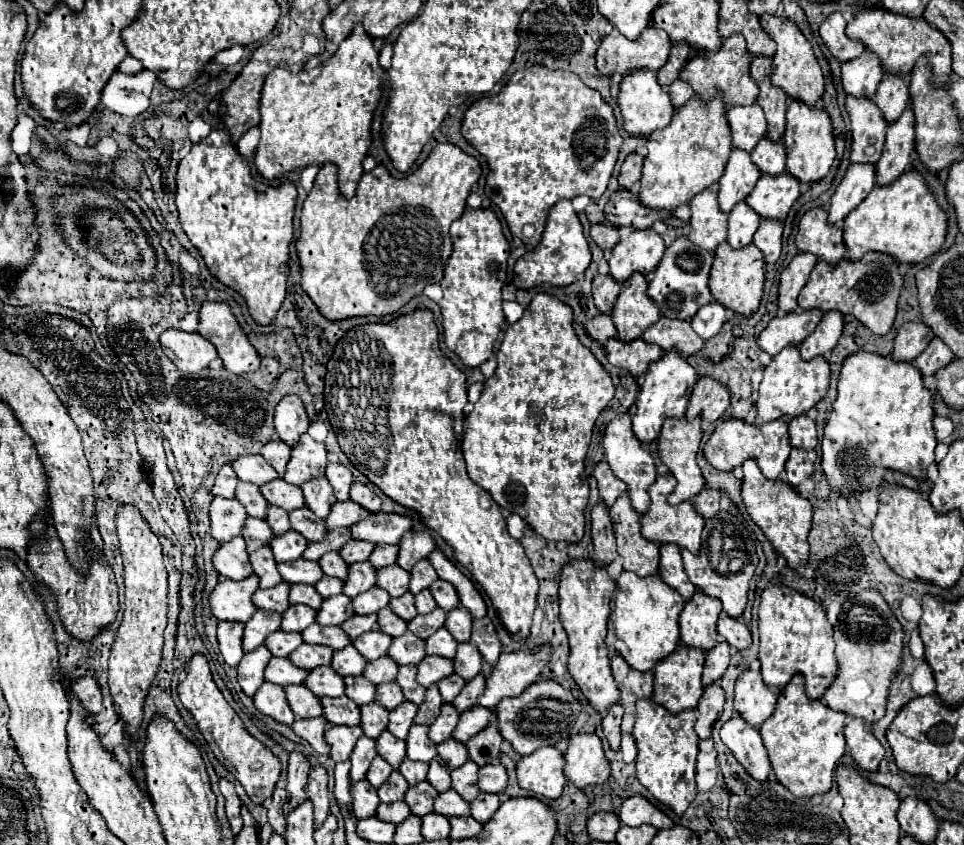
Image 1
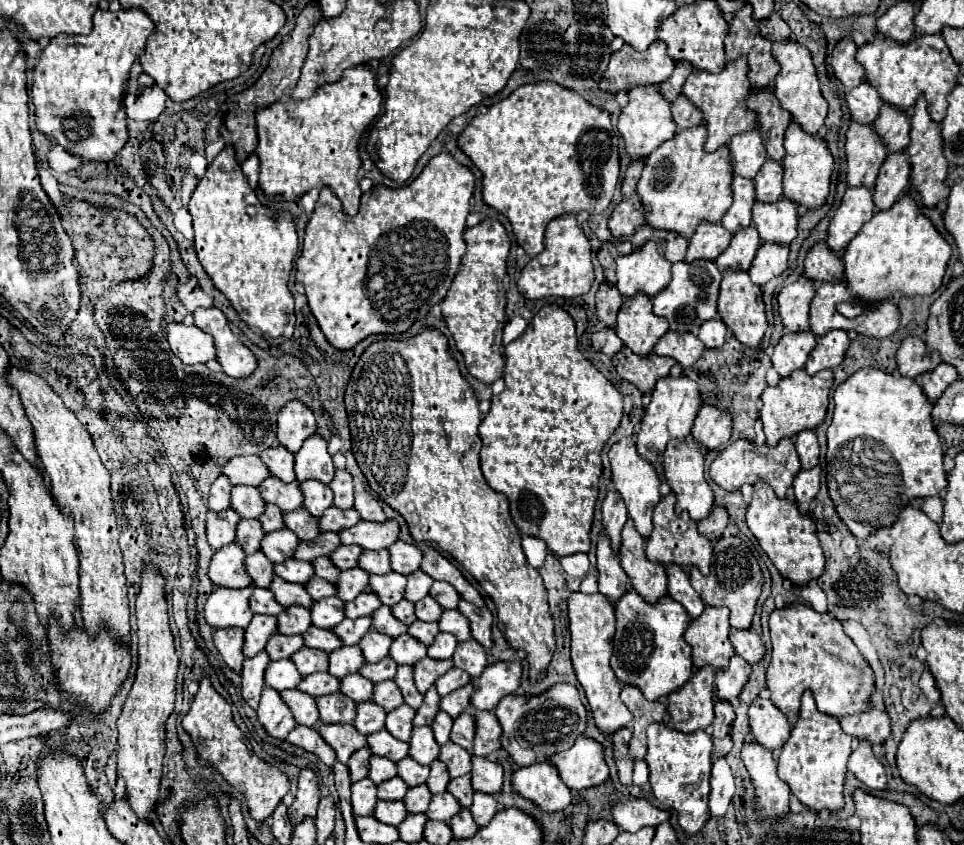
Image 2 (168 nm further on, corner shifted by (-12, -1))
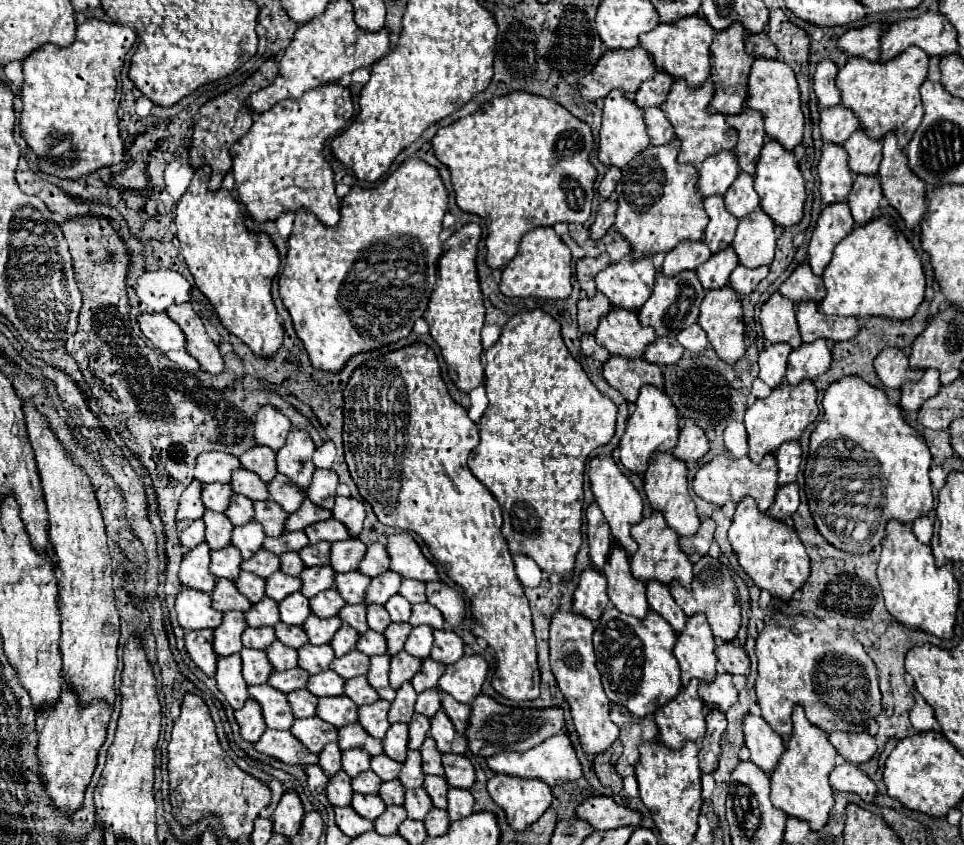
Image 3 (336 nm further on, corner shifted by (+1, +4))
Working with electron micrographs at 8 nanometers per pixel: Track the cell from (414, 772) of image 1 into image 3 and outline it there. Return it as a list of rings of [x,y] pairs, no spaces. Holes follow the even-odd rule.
[[[375,755],[375,757],[371,759],[371,769],[381,777],[381,781],[397,779],[401,767],[403,767],[403,763],[395,763],[395,761],[389,759],[387,755]]]

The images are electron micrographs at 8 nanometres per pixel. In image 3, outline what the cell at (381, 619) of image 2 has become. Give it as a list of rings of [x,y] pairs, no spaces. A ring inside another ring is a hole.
[[[361,603],[359,605],[343,605],[339,611],[339,619],[345,621],[347,625],[351,625],[359,633],[365,633],[369,629],[367,621],[365,621],[365,607]]]

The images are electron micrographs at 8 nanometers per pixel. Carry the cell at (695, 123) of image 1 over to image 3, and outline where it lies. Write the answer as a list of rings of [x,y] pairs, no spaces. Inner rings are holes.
[[[673,139],[667,145],[661,147],[647,147],[643,153],[639,153],[631,163],[623,169],[623,177],[615,187],[617,197],[617,219],[613,223],[615,231],[629,241],[631,245],[631,259],[651,257],[655,253],[669,253],[675,249],[681,241],[699,241],[703,237],[703,231],[707,227],[707,215],[703,211],[703,201],[699,199],[695,185],[697,185],[697,169],[693,165],[681,165],[677,163],[679,153],[679,141]]]

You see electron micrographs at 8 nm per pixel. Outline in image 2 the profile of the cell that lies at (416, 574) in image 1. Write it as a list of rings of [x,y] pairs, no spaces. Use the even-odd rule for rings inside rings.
[[[416,570],[416,572],[412,572],[408,576],[408,586],[406,586],[406,596],[404,598],[412,600],[412,602],[418,602],[418,600],[422,600],[428,594],[428,588],[432,584],[434,584],[434,580],[426,572]]]

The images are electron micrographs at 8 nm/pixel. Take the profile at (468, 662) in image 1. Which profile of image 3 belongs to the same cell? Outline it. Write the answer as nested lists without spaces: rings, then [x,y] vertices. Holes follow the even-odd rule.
[[[435,629],[435,643],[431,647],[431,659],[451,665],[463,657],[463,641],[451,629]]]

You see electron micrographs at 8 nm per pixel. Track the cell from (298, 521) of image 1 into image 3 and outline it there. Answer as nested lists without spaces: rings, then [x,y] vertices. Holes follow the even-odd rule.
[[[271,499],[255,501],[253,511],[255,511],[255,521],[259,521],[263,525],[263,531],[267,537],[277,537],[283,533],[283,523],[285,523],[287,515],[275,501],[271,501]]]

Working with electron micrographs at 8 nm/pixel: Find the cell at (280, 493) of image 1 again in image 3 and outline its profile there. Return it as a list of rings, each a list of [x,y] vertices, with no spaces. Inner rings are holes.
[[[247,469],[233,471],[231,489],[233,489],[233,493],[241,493],[241,495],[253,499],[253,501],[265,501],[269,497],[267,485]]]

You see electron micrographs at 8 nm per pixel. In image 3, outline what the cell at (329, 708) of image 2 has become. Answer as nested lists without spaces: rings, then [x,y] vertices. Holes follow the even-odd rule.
[[[307,689],[287,693],[287,701],[289,701],[291,711],[293,711],[295,717],[313,717],[315,715],[317,697],[311,695]]]

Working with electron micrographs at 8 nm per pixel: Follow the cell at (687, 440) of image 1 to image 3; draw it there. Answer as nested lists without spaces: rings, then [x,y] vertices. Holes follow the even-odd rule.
[[[657,453],[655,459],[649,463],[649,469],[645,471],[645,495],[653,511],[659,511],[665,517],[665,523],[679,535],[679,537],[691,537],[699,529],[699,517],[695,513],[693,499],[689,495],[687,487],[687,467],[683,461],[675,459],[671,453]]]

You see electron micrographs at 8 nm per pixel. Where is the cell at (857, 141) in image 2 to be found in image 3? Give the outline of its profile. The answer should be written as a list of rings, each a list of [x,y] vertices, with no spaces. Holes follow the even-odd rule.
[[[825,143],[821,149],[821,159],[817,163],[819,183],[821,183],[821,203],[831,205],[845,201],[851,185],[853,173],[847,169],[847,153],[841,145]]]

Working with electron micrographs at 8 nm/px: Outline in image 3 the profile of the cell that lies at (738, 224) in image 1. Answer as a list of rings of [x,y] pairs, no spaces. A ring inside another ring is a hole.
[[[731,247],[719,251],[717,255],[711,255],[711,259],[697,267],[697,277],[705,291],[713,291],[719,287],[725,287],[729,283],[731,271],[739,265],[739,259],[735,257],[735,251]]]

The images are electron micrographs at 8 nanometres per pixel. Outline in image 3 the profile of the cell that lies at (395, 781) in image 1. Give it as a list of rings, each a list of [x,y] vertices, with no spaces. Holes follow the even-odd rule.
[[[369,769],[369,771],[363,771],[363,775],[357,775],[353,781],[351,781],[351,787],[353,787],[353,791],[355,793],[363,793],[363,795],[367,795],[367,793],[377,793],[379,791],[379,785],[381,785],[383,781]]]

